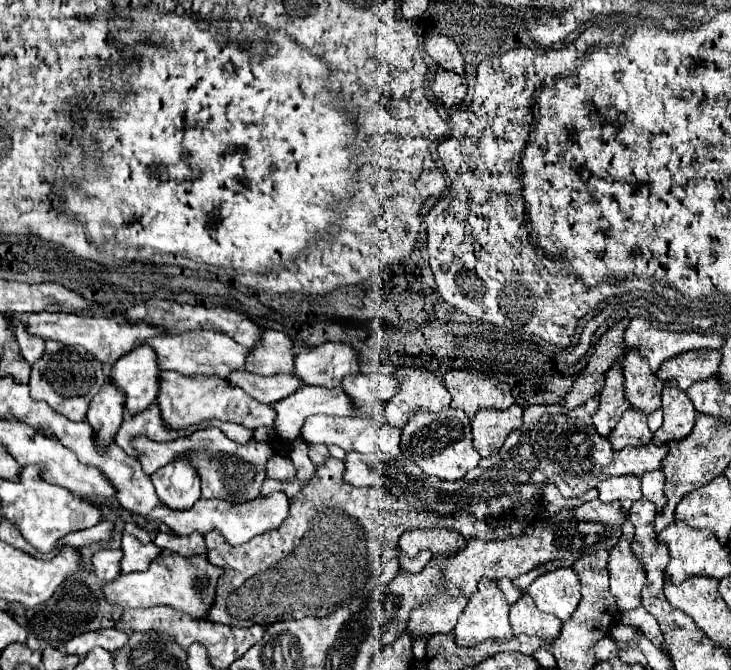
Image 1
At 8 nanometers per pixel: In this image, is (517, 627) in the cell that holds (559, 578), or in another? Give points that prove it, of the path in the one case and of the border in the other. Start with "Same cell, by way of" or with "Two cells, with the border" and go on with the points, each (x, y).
Two cells, with the border (525, 592), (532, 597), (533, 602), (540, 611), (553, 613), (563, 622)

